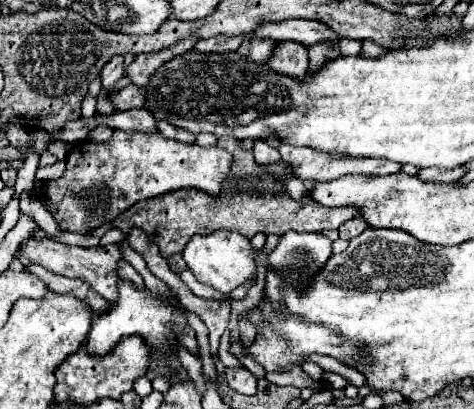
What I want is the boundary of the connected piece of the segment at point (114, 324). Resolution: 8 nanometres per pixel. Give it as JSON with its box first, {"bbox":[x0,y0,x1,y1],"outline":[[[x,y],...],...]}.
{"bbox":[88,279,188,355],"outline":[[[120,279],[118,291],[120,291],[118,303],[112,305],[104,315],[98,315],[98,317],[94,319],[94,323],[92,323],[90,337],[88,337],[88,349],[90,349],[90,353],[104,355],[104,353],[108,353],[122,337],[134,335],[134,333],[142,335],[144,341],[146,341],[150,347],[158,347],[158,349],[162,349],[162,351],[170,351],[168,345],[178,339],[178,337],[176,337],[176,329],[188,327],[184,309],[168,305],[166,301],[162,301],[160,297],[156,297],[154,293],[150,293],[148,289],[140,291],[140,289],[136,289],[130,281],[124,281],[124,279]]]}

